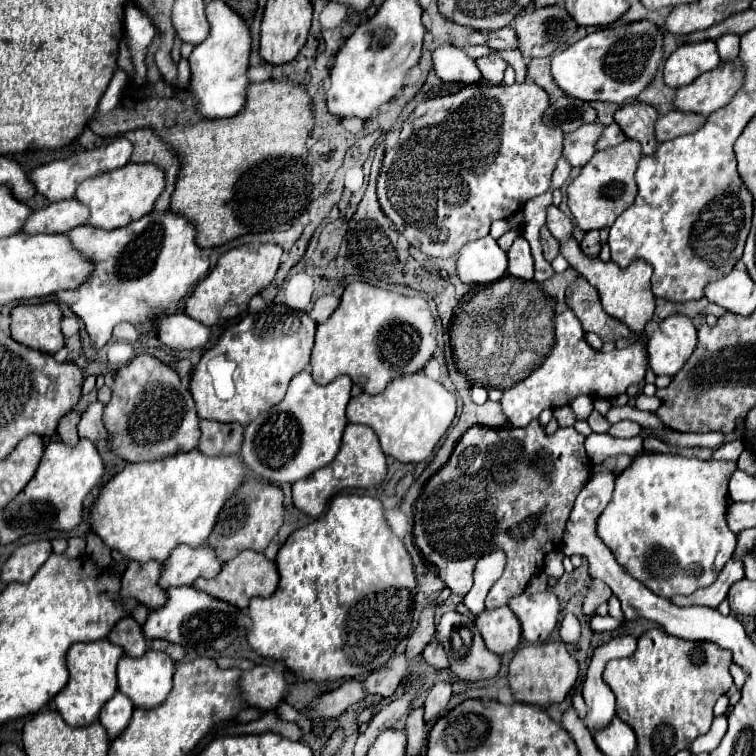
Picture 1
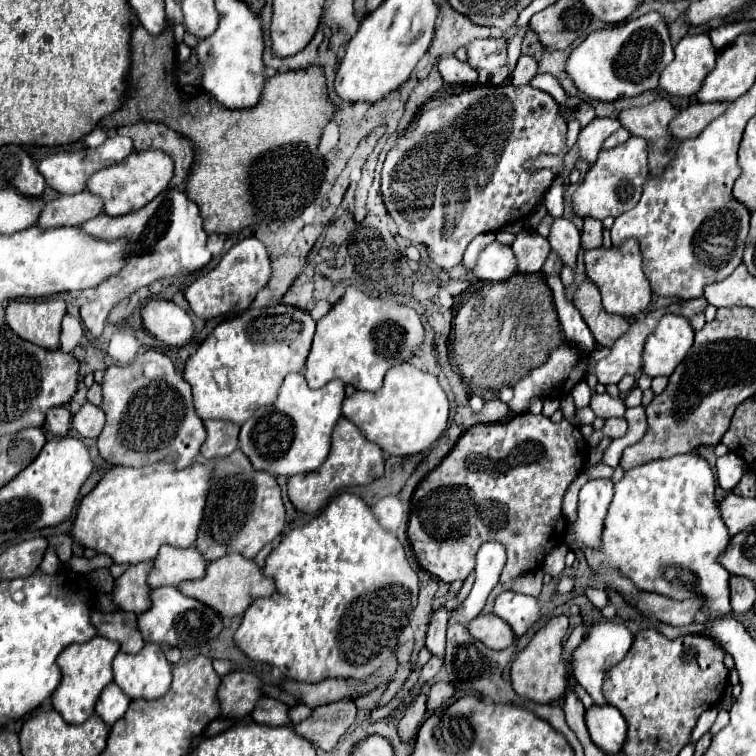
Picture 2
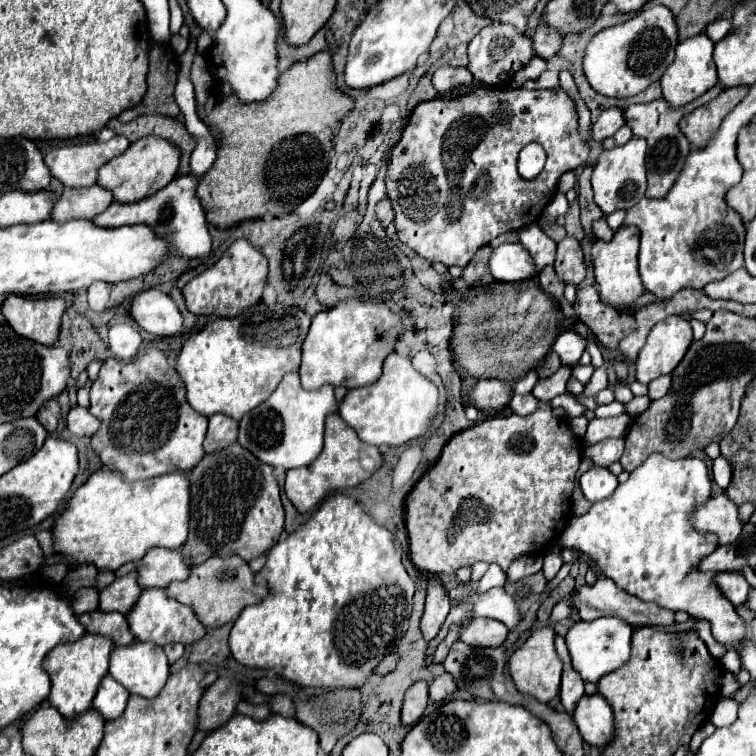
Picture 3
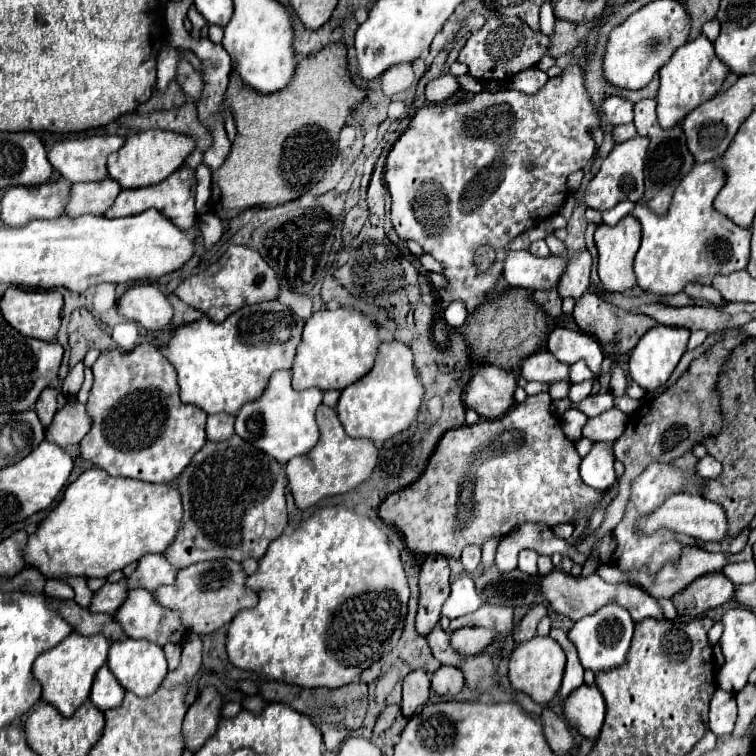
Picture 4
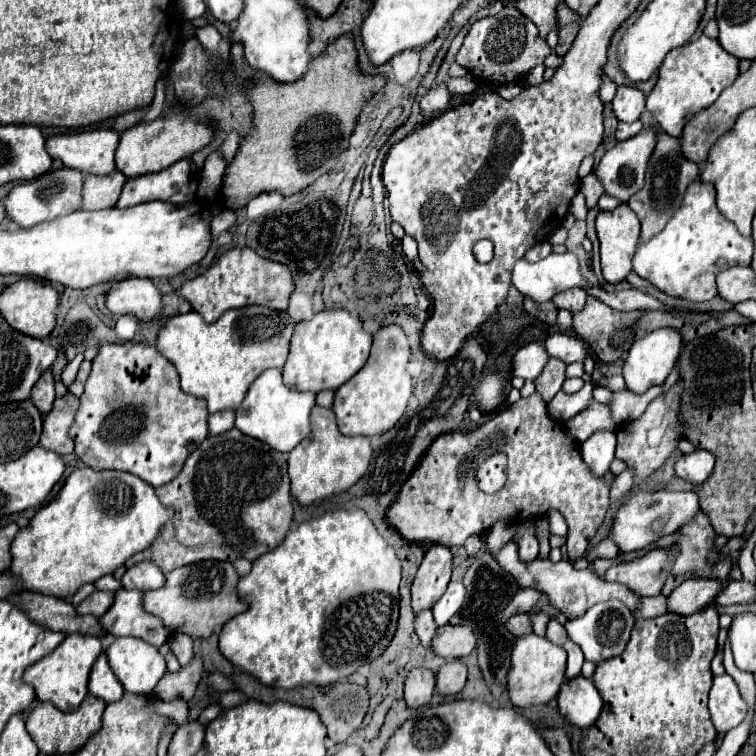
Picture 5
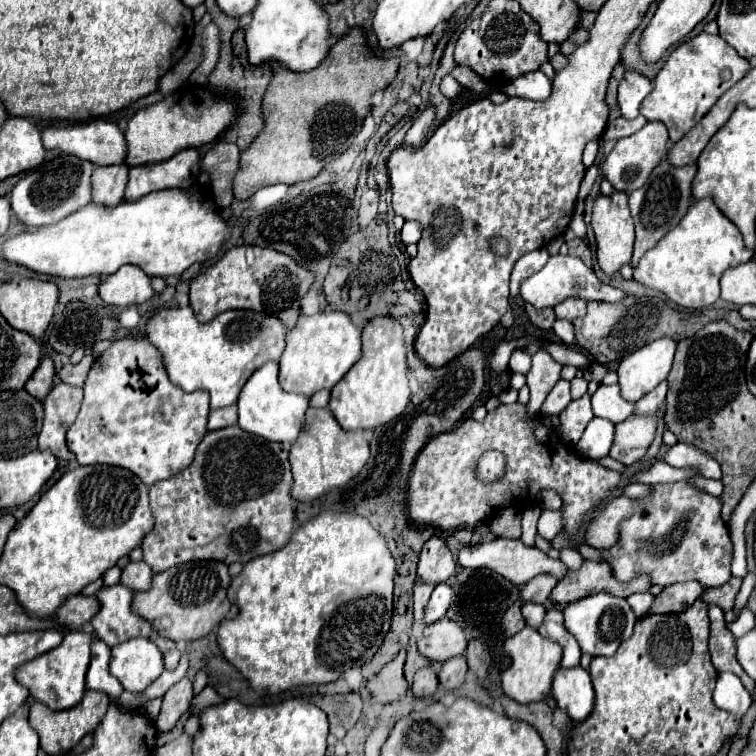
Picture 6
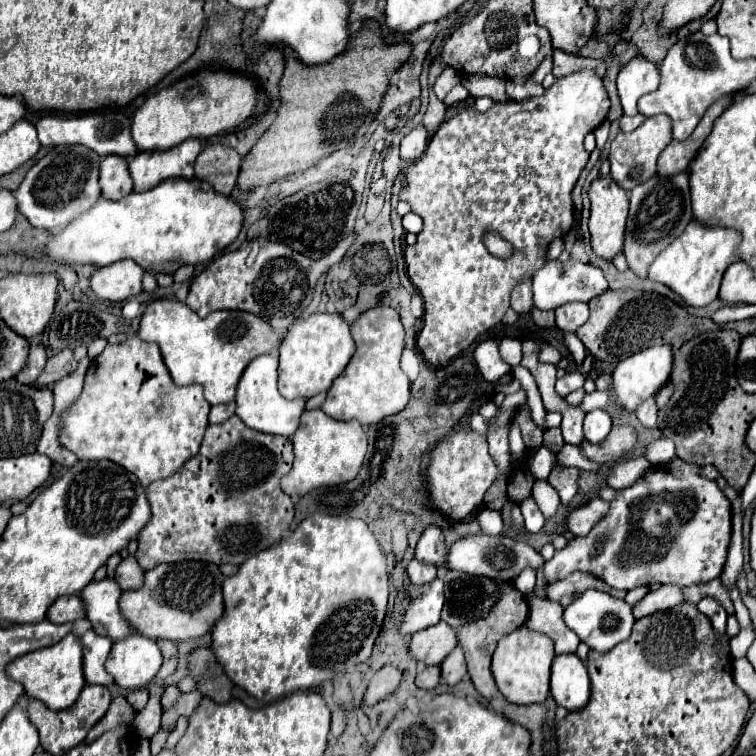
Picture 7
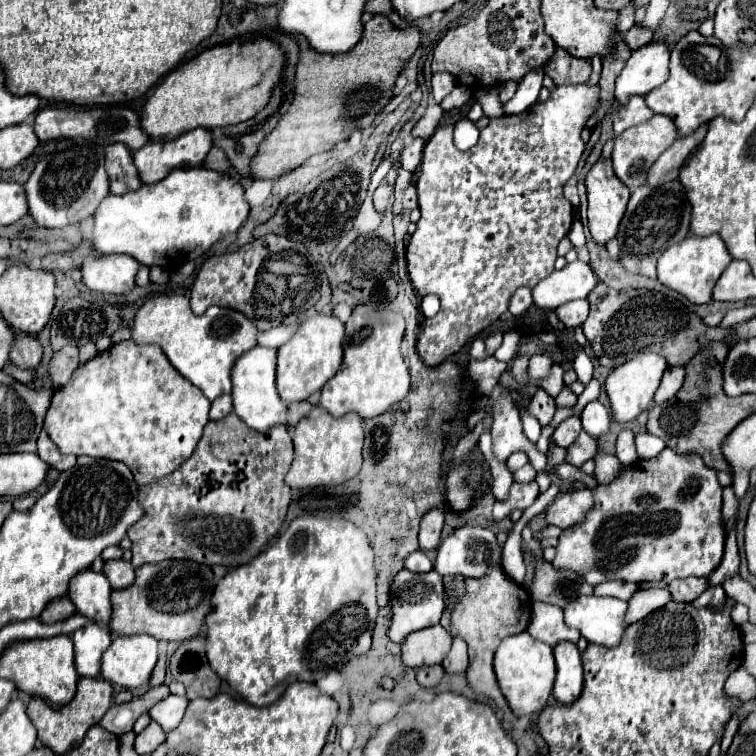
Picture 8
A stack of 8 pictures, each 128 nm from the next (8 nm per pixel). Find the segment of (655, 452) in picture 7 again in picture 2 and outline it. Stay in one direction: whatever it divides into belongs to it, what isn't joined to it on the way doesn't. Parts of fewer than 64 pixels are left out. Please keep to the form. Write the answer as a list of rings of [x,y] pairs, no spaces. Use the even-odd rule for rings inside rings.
[[[730,452],[726,456],[720,456],[716,460],[716,476],[718,476],[720,488],[724,488],[726,492],[734,490],[740,478],[744,476],[744,470],[746,470],[746,462],[738,454]]]

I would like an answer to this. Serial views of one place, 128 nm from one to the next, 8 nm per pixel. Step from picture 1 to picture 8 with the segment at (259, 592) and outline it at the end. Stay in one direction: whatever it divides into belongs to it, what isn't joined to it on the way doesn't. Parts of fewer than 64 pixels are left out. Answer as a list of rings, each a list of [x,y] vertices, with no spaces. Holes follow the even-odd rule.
[[[164,560],[158,564],[146,564],[136,570],[136,582],[124,590],[112,592],[112,624],[110,630],[120,636],[132,634],[148,634],[156,640],[188,640],[200,632],[204,618],[214,610],[212,608],[212,594],[214,594],[216,578],[210,566],[192,562],[192,560]]]

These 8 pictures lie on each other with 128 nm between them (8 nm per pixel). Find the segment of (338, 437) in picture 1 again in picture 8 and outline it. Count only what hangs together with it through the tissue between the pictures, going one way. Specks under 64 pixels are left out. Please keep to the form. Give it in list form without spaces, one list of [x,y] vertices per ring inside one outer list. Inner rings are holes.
[[[256,346],[246,352],[232,368],[232,400],[234,412],[254,430],[268,432],[274,426],[288,426],[288,404],[276,390],[276,350]]]

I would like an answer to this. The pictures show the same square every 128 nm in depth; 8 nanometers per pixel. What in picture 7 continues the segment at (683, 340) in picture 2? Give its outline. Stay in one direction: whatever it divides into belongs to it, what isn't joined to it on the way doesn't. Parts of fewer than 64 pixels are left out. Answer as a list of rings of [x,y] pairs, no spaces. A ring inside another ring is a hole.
[[[670,344],[650,346],[642,352],[636,352],[630,358],[620,360],[612,372],[612,388],[616,394],[616,404],[622,406],[622,410],[626,412],[634,412],[640,402],[656,394],[668,382],[670,370],[672,370],[672,346]]]

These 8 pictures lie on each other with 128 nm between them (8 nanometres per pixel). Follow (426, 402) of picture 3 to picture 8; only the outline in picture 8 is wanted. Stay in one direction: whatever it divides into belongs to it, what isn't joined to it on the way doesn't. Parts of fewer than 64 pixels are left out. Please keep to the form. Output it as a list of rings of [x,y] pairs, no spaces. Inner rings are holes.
[[[364,304],[356,306],[346,322],[342,368],[322,388],[318,406],[328,410],[332,416],[356,412],[360,418],[370,420],[402,402],[410,390],[410,374],[400,354],[402,338],[404,318],[400,314],[392,310],[372,310]]]

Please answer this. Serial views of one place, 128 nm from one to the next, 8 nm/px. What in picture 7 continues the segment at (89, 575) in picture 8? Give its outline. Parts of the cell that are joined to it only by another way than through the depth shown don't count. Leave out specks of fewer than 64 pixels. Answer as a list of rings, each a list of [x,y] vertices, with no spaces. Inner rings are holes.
[[[104,578],[100,582],[90,582],[80,596],[84,596],[84,604],[88,604],[88,620],[92,622],[92,630],[100,636],[110,638],[112,642],[120,642],[136,630],[128,624],[128,620],[120,612],[120,596],[122,588],[112,578]]]

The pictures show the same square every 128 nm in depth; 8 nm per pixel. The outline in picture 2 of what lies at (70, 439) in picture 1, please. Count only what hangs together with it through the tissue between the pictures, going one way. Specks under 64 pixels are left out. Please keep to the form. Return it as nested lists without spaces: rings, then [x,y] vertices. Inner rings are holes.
[[[58,406],[58,408],[52,408],[48,410],[48,416],[46,416],[46,430],[52,432],[54,436],[68,436],[70,434],[70,422],[72,422],[72,414],[68,408],[64,406]]]

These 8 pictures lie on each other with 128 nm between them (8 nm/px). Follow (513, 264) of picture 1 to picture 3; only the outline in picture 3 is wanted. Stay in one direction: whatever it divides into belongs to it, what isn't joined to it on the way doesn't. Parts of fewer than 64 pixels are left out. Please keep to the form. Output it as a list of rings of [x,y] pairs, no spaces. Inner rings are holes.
[[[528,224],[524,228],[518,230],[518,238],[520,238],[520,244],[530,252],[532,260],[534,260],[534,266],[536,270],[540,272],[544,266],[552,264],[554,262],[554,256],[556,256],[556,242],[552,238],[548,238],[540,228],[538,224]]]

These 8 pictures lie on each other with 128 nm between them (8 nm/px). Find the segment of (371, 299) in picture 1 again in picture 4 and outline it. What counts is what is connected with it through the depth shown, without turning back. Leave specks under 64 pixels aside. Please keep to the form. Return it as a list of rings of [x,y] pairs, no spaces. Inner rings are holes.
[[[354,308],[320,310],[306,320],[302,342],[298,344],[292,366],[292,386],[296,390],[344,390],[372,370],[380,344],[378,324],[370,314]]]

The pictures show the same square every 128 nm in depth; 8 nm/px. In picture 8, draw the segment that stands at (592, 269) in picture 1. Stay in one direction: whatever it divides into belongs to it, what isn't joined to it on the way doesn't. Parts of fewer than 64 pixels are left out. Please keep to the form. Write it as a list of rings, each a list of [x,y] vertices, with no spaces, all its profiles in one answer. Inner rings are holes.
[[[598,160],[586,176],[588,228],[598,246],[606,246],[618,234],[620,220],[630,198],[628,188],[616,178],[610,160]]]

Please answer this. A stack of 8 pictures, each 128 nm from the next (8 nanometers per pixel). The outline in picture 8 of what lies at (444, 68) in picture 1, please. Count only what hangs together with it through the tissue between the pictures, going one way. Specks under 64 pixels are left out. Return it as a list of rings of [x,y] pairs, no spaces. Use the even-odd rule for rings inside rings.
[[[414,138],[412,142],[408,142],[400,152],[400,166],[408,172],[414,172],[422,160],[422,148],[424,148],[422,138]]]

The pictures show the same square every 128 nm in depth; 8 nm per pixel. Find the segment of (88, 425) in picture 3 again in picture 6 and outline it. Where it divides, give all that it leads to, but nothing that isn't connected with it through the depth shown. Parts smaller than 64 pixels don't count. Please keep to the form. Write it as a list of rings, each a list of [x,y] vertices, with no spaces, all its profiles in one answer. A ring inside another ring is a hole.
[[[58,384],[44,400],[44,424],[38,436],[38,448],[52,452],[62,460],[72,460],[68,450],[66,432],[74,424],[82,404],[82,388]]]

